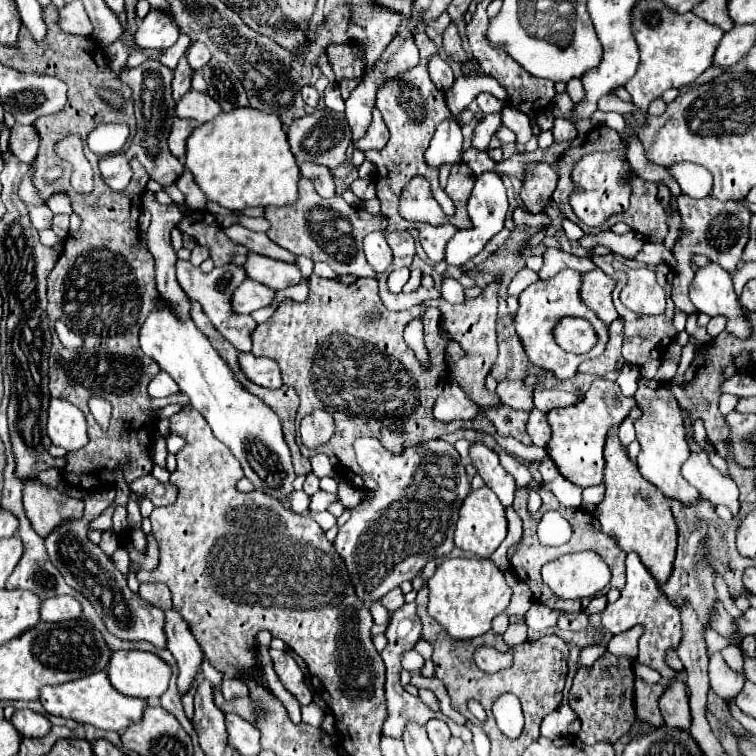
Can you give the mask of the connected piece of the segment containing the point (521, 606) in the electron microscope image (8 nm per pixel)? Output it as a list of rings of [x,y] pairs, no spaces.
[[[512,569],[506,571],[506,581],[512,589],[512,601],[506,609],[508,615],[526,615],[526,611],[530,609],[530,605],[534,603],[534,597],[532,597],[532,591],[528,589],[528,585],[524,581],[520,581],[516,577],[516,573],[512,573]]]

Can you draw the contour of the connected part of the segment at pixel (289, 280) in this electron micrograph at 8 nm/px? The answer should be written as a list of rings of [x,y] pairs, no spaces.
[[[248,253],[248,261],[244,263],[244,269],[250,279],[254,279],[262,285],[268,285],[276,291],[296,285],[302,279],[300,269],[294,263],[276,261],[276,259],[264,257],[264,255],[256,255],[256,253]]]

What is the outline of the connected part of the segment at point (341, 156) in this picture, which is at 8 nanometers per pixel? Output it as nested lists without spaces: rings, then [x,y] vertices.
[[[322,107],[322,109],[316,109],[314,113],[310,113],[310,115],[296,119],[288,127],[288,141],[290,141],[292,153],[298,159],[298,163],[314,161],[314,163],[326,165],[328,169],[334,169],[336,165],[346,161],[346,149],[352,143],[352,135],[350,135],[344,113],[336,113],[332,109]]]

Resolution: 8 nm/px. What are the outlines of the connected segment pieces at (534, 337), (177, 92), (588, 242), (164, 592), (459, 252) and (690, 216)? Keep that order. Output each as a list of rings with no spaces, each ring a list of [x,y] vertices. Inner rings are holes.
[[[564,269],[560,271],[558,275],[550,277],[550,279],[544,279],[544,281],[536,281],[534,285],[530,285],[528,289],[524,289],[518,297],[520,301],[520,307],[518,307],[518,313],[514,317],[516,321],[516,331],[524,343],[524,349],[532,361],[532,365],[540,367],[540,369],[548,369],[552,371],[558,379],[570,379],[578,365],[586,359],[594,359],[594,357],[600,357],[606,349],[606,343],[610,339],[610,333],[608,333],[608,325],[604,325],[588,307],[582,305],[580,297],[578,297],[578,287],[580,287],[580,273],[578,271],[572,271],[572,269]],[[564,317],[584,317],[592,323],[592,327],[598,331],[598,343],[592,351],[584,353],[584,355],[574,355],[574,353],[568,353],[564,349],[560,349],[560,345],[556,343],[554,339],[554,327],[560,323],[560,319]]]
[[[182,57],[178,67],[174,69],[174,81],[172,81],[172,91],[174,91],[172,97],[176,101],[180,101],[180,97],[190,91],[190,73],[192,73],[192,69],[190,69],[188,61]]]
[[[600,231],[594,235],[584,235],[580,239],[580,245],[586,249],[592,249],[596,245],[608,247],[612,253],[618,253],[626,259],[632,259],[644,245],[644,237],[640,237],[636,231],[628,231],[624,235],[616,235],[614,231]]]
[[[142,583],[140,595],[148,603],[152,603],[152,605],[156,605],[160,609],[172,607],[172,593],[170,593],[170,589],[168,587],[160,587],[158,583]]]
[[[484,171],[476,177],[476,185],[472,189],[472,195],[468,199],[468,215],[472,219],[472,229],[460,229],[446,245],[446,265],[452,267],[466,267],[484,247],[486,243],[500,233],[500,229],[504,227],[504,217],[508,211],[508,201],[506,201],[506,189],[500,181],[500,175],[494,171]]]
[[[682,193],[678,199],[678,211],[684,223],[684,237],[676,241],[674,245],[674,257],[676,257],[675,278],[673,280],[672,301],[676,309],[684,311],[686,315],[696,312],[696,308],[689,298],[689,287],[694,278],[694,272],[691,269],[692,257],[694,255],[706,255],[710,261],[722,265],[728,273],[734,273],[736,265],[740,263],[742,251],[750,239],[750,209],[742,203],[720,203],[712,197],[704,199],[692,199],[686,193]]]

